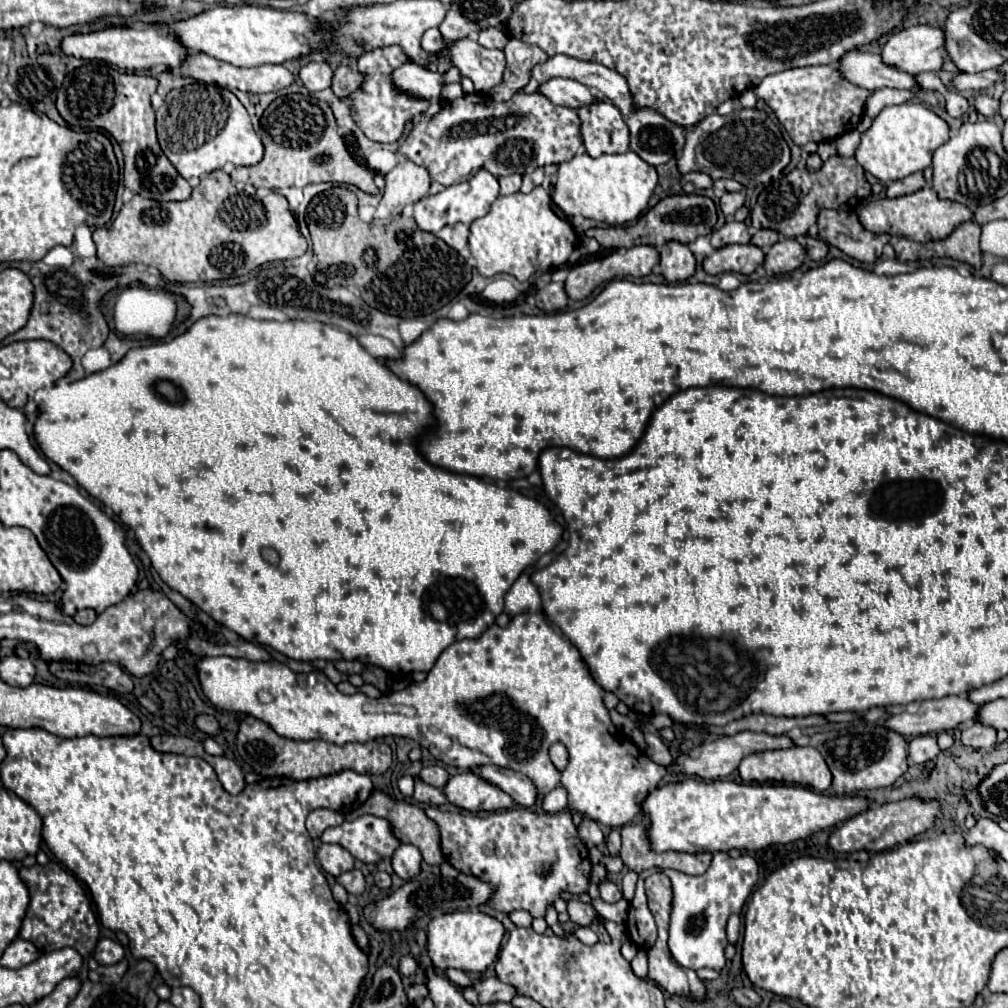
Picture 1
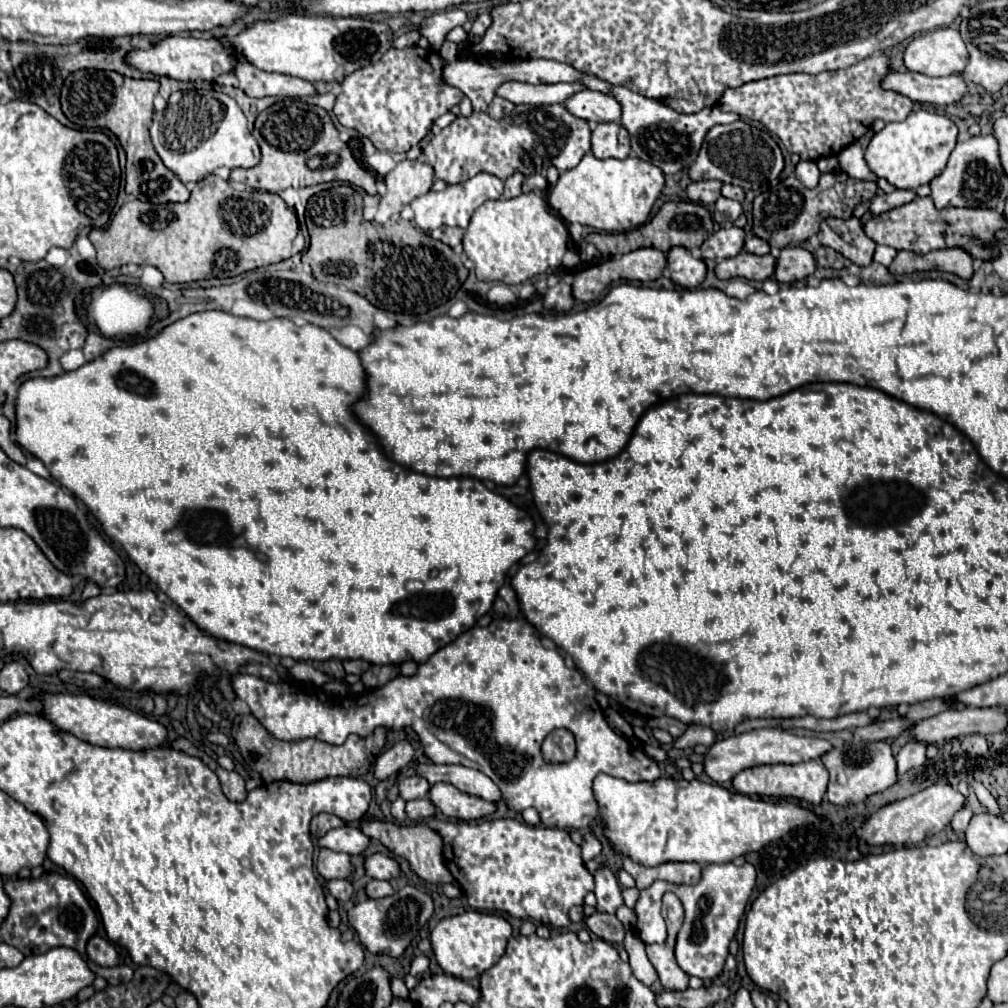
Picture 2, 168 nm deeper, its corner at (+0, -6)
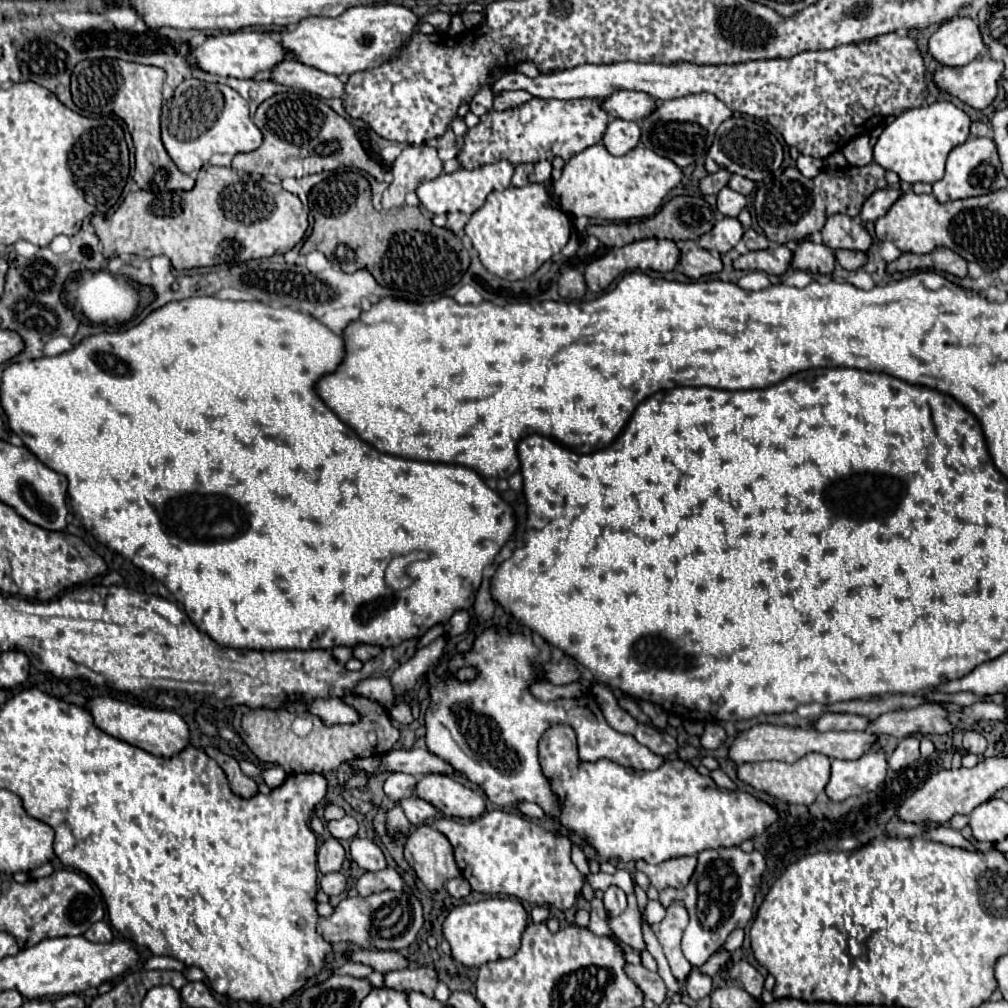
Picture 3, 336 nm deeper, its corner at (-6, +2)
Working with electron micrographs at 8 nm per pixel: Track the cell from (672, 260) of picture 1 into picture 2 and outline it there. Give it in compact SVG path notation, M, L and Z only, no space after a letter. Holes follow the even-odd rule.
M672 248L668 252L668 270L672 274L672 282L684 288L696 288L706 278L704 260L692 258L686 248Z

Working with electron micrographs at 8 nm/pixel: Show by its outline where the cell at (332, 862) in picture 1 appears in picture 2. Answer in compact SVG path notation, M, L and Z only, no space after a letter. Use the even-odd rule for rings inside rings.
M320 848L318 852L318 860L316 860L316 870L324 880L332 880L332 878L348 878L352 874L352 866L350 866L350 856L344 852L334 852L334 850L326 850Z

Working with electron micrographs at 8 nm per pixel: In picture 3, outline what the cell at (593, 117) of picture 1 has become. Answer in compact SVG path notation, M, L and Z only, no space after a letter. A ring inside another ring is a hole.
M610 120L608 128L604 132L604 146L610 154L622 156L630 152L640 140L640 128L636 122L626 122L626 120Z

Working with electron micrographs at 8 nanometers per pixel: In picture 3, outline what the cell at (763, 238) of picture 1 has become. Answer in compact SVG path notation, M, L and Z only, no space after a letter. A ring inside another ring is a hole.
M752 228L744 232L744 244L748 246L748 250L764 250L770 246L768 238L764 234L756 234Z

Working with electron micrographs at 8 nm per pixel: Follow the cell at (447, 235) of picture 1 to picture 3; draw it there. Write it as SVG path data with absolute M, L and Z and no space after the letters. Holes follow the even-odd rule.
M453 212L449 215L436 215L433 216L432 222L438 227L443 227L451 230L458 236L463 235L463 230L471 216L461 212Z

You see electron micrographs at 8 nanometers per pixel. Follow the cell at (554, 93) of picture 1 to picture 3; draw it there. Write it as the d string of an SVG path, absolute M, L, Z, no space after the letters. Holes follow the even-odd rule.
M618 90L602 100L602 110L610 118L622 118L640 122L646 118L656 106L656 100L650 98L644 92L630 92L630 90Z

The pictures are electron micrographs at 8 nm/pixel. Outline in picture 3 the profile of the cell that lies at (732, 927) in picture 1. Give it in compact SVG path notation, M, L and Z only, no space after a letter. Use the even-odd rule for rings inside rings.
M734 930L734 932L728 936L724 948L730 950L730 952L734 952L734 950L738 950L738 948L742 946L742 942L744 942L744 930Z

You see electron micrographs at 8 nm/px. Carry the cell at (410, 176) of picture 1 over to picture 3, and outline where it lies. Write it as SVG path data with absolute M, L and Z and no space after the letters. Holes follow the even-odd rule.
M408 146L392 164L394 180L382 194L382 208L392 210L404 206L404 196L414 192L418 184L434 180L442 174L442 160L430 146Z

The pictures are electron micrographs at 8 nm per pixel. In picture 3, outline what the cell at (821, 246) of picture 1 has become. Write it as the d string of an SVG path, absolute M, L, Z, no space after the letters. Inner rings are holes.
M834 250L834 256L838 264L846 270L858 270L866 264L866 252L854 252L854 250Z

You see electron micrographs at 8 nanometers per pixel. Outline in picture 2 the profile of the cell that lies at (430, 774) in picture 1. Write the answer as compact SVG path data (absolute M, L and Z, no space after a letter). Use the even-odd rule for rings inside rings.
M408 776L404 780L400 780L398 784L398 794L404 800L416 800L416 798L424 798L430 790L430 784L420 778L420 776Z

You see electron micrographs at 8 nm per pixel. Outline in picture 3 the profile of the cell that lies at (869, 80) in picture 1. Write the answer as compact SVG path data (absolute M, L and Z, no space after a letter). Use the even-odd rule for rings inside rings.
M976 58L960 68L940 68L932 74L936 88L950 96L958 96L964 104L984 110L992 104L998 88L998 78L1002 76L1002 64L990 58Z

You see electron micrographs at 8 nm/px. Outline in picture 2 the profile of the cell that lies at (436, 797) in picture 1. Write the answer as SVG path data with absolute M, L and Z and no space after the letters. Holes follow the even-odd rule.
M418 798L418 800L410 800L406 804L406 816L410 820L424 820L424 818L430 818L434 816L436 808L434 804L428 800L428 798Z

